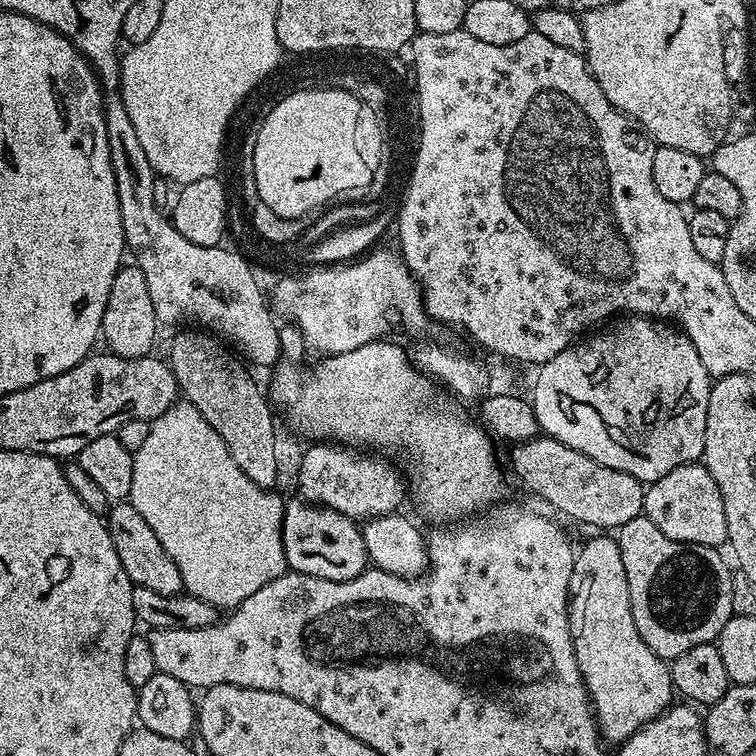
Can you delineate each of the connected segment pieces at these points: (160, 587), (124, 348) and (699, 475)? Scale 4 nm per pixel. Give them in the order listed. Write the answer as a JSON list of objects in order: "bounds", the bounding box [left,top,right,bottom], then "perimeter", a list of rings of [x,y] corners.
[{"bounds":[106,502,184,596],"perimeter":[[[130,502],[113,503],[106,513],[106,523],[110,542],[114,542],[114,550],[118,550],[118,559],[122,562],[122,570],[126,570],[133,586],[146,586],[146,590],[154,590],[167,596],[179,596],[184,592],[178,566],[174,566],[170,554],[166,554],[162,542],[158,542],[158,534],[150,530],[146,518],[142,518],[142,514],[138,514],[138,510],[134,510]]]},{"bounds":[100,263,158,358],"perimeter":[[[125,263],[118,270],[118,274],[114,274],[114,282],[110,286],[110,298],[106,298],[106,310],[102,314],[100,323],[100,336],[108,343],[105,344],[107,351],[122,358],[142,358],[149,355],[155,349],[152,347],[156,344],[156,328],[158,329],[158,321],[154,314],[154,302],[150,302],[150,289],[146,286],[146,277],[135,263]]]},{"bounds":[643,463,728,549],"perimeter":[[[703,463],[683,464],[674,470],[670,470],[662,478],[651,481],[644,490],[644,510],[643,515],[650,518],[650,522],[654,522],[654,526],[658,526],[658,530],[662,530],[662,534],[666,534],[666,538],[674,538],[683,544],[697,544],[698,546],[706,546],[707,548],[719,549],[728,544],[728,527],[726,526],[726,510],[722,506],[722,494],[718,490],[718,486],[714,482],[714,478],[710,478],[710,470],[706,470]]]}]

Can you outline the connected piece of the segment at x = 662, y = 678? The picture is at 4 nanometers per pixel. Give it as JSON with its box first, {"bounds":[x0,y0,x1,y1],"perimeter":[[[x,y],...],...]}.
{"bounds":[568,534,673,742],"perimeter":[[[608,534],[592,535],[581,548],[579,545],[572,561],[568,625],[574,658],[588,687],[588,698],[603,739],[623,742],[673,703],[672,674],[669,665],[642,642],[642,634],[634,626],[619,539]]]}

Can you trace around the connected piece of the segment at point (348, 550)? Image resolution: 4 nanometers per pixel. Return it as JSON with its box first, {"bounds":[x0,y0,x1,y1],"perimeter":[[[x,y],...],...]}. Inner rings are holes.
{"bounds":[284,498,370,582],"perimeter":[[[303,498],[289,499],[284,506],[284,553],[289,569],[293,572],[305,572],[314,578],[326,578],[330,582],[346,582],[358,578],[370,561],[361,525],[348,516],[318,504],[310,504]]]}

